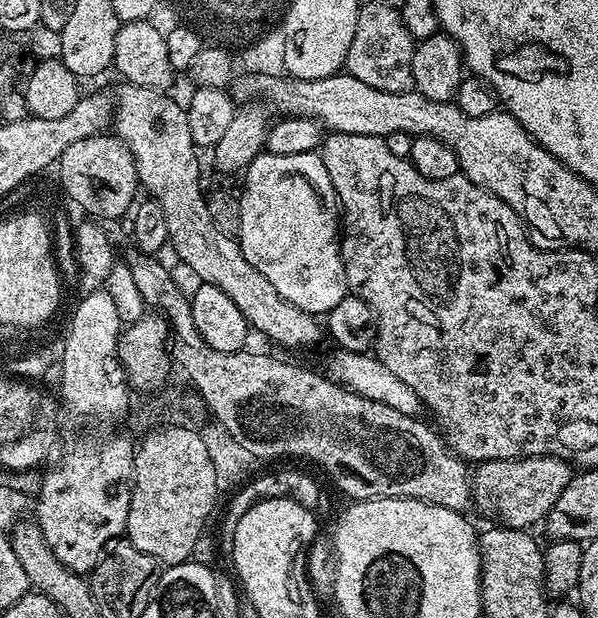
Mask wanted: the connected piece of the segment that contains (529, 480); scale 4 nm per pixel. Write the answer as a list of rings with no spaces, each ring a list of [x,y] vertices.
[[[526,456],[520,460],[485,460],[474,469],[471,476],[471,499],[470,503],[483,516],[488,516],[488,521],[505,528],[530,529],[530,524],[546,521],[549,510],[557,498],[569,486],[573,475],[572,465],[565,460],[558,460],[555,456]]]

